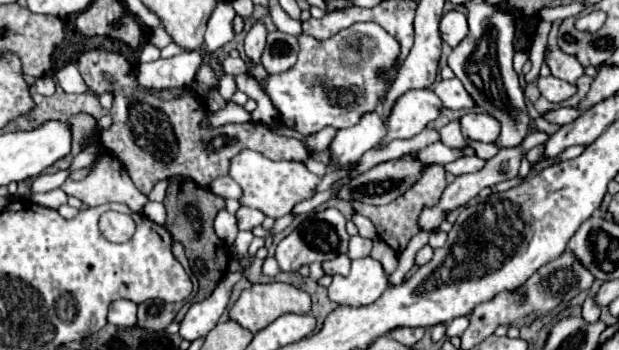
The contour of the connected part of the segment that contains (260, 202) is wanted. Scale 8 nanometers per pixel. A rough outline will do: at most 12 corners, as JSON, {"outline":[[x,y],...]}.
{"outline":[[254,150],[232,158],[240,204],[282,218],[320,176]]}

